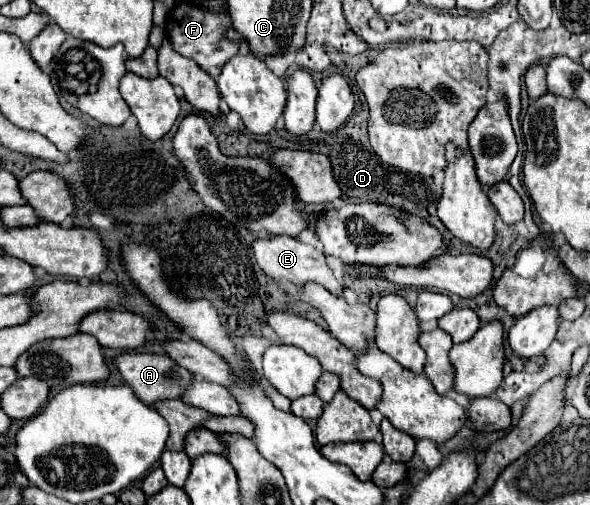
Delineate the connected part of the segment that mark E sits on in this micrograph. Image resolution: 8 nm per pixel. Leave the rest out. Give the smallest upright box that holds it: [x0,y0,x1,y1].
[253,235,343,295]

